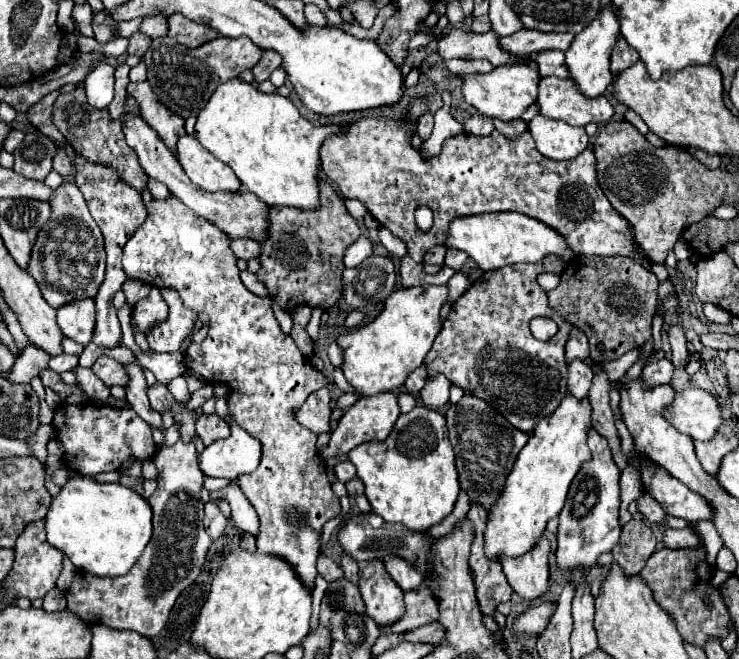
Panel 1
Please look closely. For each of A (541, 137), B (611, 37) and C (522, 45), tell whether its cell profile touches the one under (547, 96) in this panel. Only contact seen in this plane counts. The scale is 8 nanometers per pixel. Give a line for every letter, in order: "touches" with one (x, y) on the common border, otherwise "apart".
A: touches (561, 120)
B: touches (581, 90)
C: apart

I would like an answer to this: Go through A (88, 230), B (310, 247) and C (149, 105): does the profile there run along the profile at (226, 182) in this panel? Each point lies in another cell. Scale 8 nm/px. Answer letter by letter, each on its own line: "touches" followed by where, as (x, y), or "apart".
A: apart
B: apart
C: touches (176, 144)

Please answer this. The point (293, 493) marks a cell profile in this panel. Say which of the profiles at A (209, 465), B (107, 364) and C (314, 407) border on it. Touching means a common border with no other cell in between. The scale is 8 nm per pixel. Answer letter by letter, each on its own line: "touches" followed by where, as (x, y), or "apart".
A: touches (259, 442)
B: apart
C: touches (302, 406)

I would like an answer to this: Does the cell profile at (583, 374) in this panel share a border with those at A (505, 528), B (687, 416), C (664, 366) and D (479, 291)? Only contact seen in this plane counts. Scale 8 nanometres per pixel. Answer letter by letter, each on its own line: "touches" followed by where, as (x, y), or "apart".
A: touches (575, 396)
B: apart
C: apart
D: touches (566, 379)

